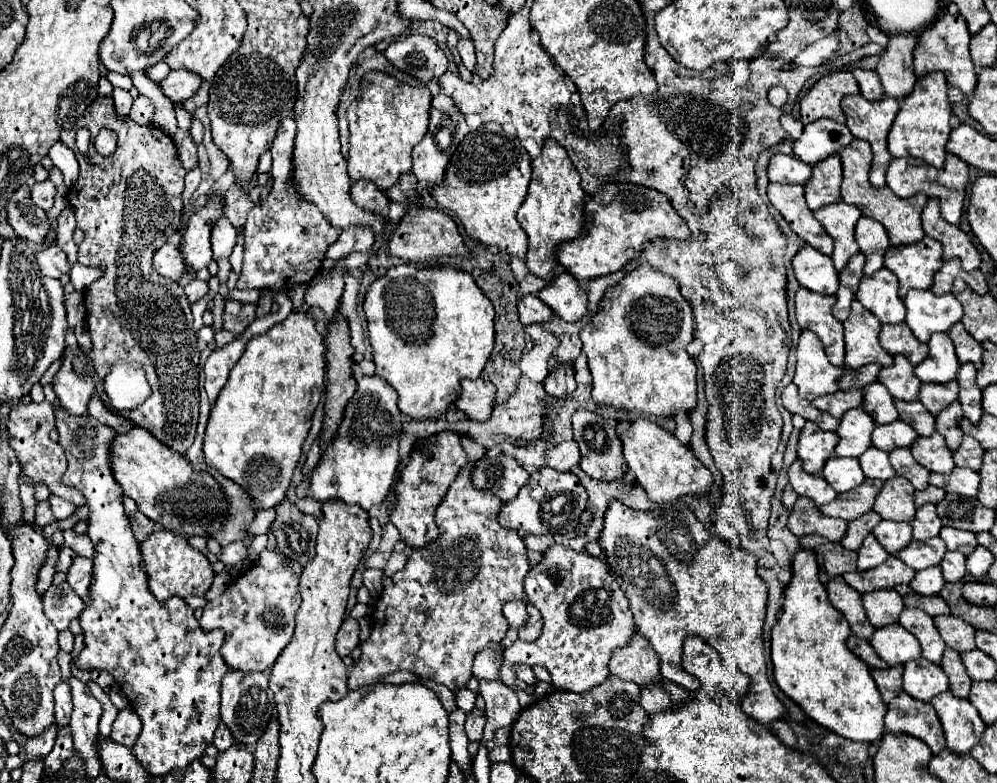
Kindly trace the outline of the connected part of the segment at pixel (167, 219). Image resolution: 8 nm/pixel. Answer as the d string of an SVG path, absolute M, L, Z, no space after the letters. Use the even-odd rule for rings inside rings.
M98 98L94 104L78 118L76 128L64 130L60 142L66 144L76 152L80 162L80 176L76 184L68 190L68 202L76 212L76 222L84 230L84 240L78 246L78 262L86 266L104 266L104 276L90 284L84 302L86 302L86 324L92 336L92 352L94 352L94 368L100 378L108 374L108 368L118 360L138 362L148 376L152 386L150 398L132 412L126 412L126 418L152 432L162 444L170 446L174 452L186 456L186 450L194 442L196 426L198 426L198 344L196 332L192 330L192 312L188 298L182 286L174 280L166 280L152 266L152 254L166 244L166 240L180 230L182 218L182 190L184 190L184 176L186 170L182 168L176 146L170 136L154 126L140 126L132 120L118 122L114 114L112 98ZM80 128L90 130L90 148L86 154L78 152L76 148L76 132ZM106 128L118 134L118 146L112 156L100 156L94 148L94 138L98 132Z

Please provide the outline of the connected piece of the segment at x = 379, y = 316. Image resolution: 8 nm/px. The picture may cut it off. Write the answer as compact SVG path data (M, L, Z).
M392 266L366 290L364 314L368 320L376 376L384 378L398 392L400 412L414 420L440 418L460 394L460 380L478 378L494 348L492 302L484 296L484 292L478 288L478 284L468 272L450 266Z

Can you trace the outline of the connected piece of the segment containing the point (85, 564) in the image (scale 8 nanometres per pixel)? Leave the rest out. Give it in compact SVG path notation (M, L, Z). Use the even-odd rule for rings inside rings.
M76 556L70 570L68 570L68 580L66 580L74 592L78 592L78 596L82 596L82 600L86 600L86 604L90 602L90 594L88 594L88 586L92 582L92 560L90 558L82 558Z

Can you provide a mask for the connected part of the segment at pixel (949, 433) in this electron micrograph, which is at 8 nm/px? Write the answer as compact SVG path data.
M956 400L954 404L950 404L948 408L944 408L938 416L936 416L936 430L946 438L946 446L950 450L956 450L962 442L962 430L958 428L958 420L962 418L962 406Z

